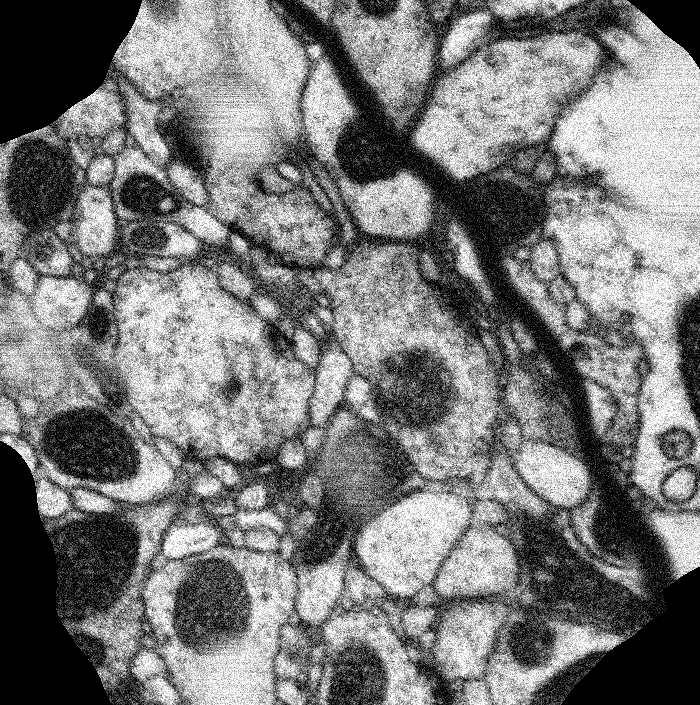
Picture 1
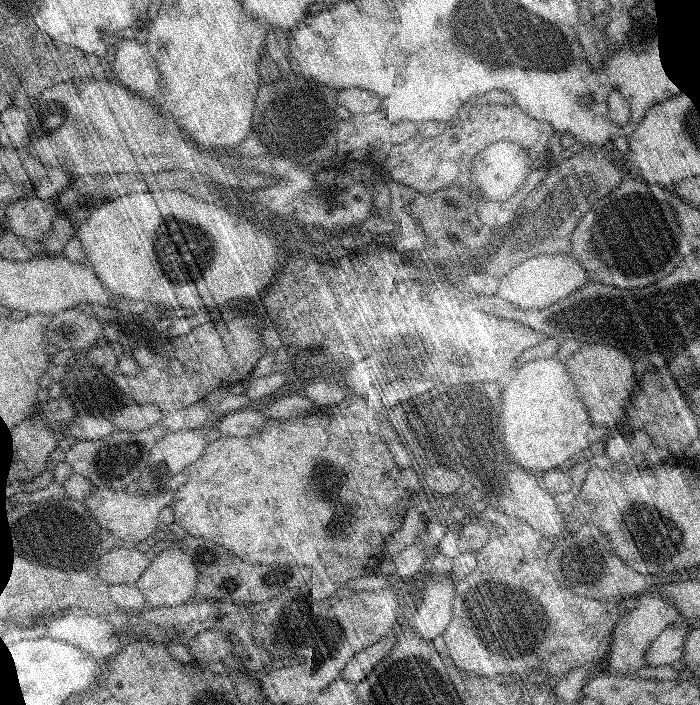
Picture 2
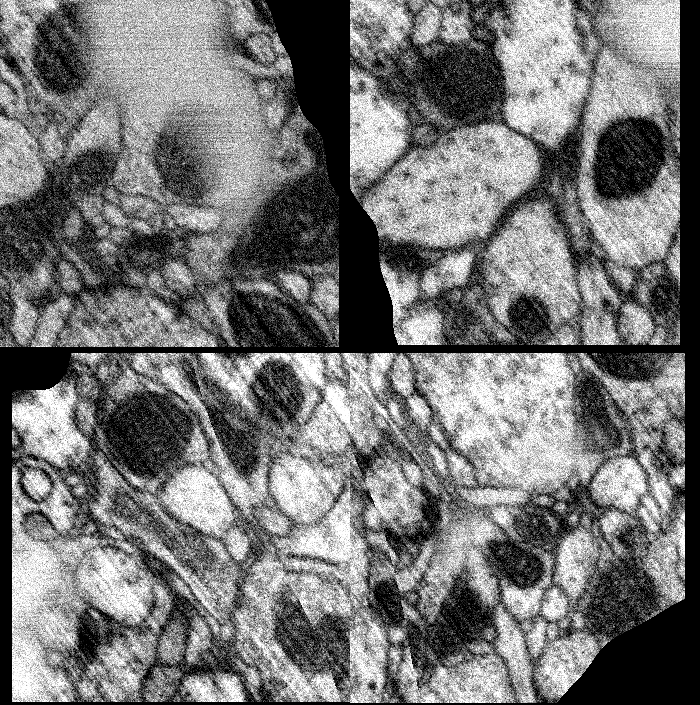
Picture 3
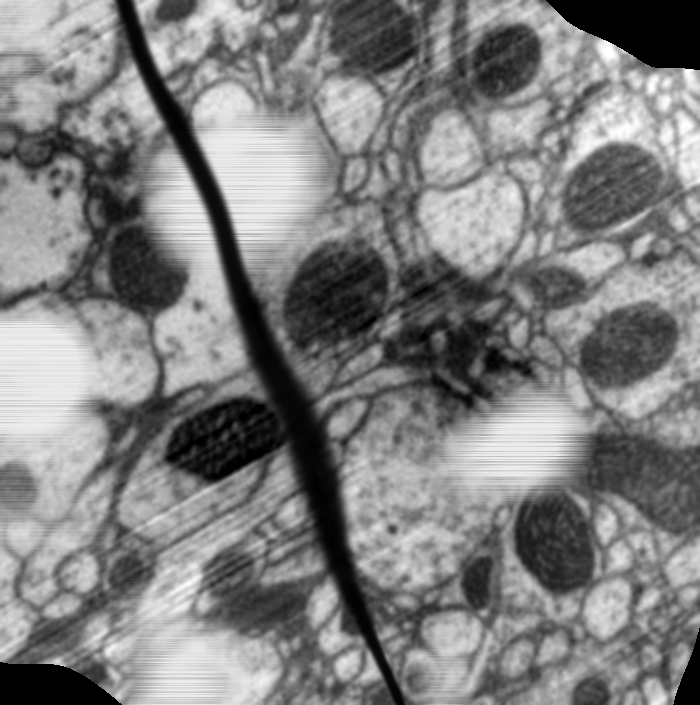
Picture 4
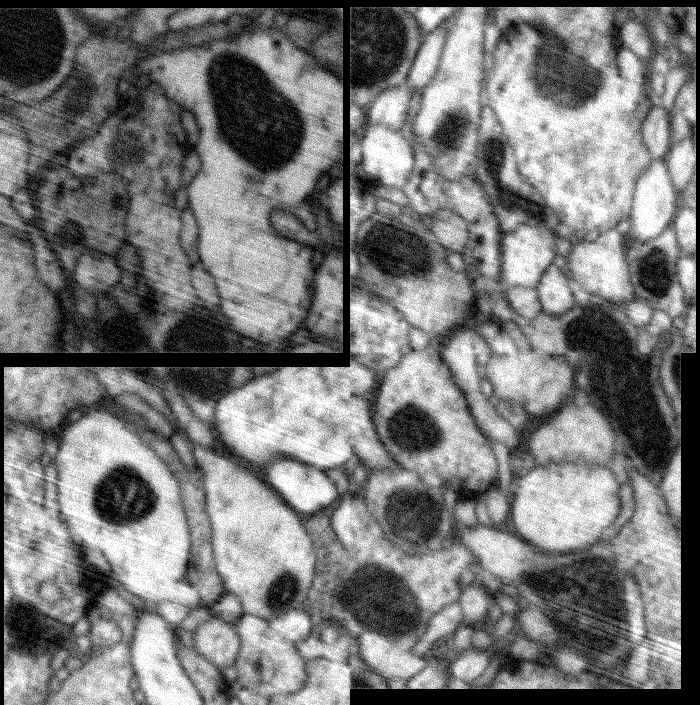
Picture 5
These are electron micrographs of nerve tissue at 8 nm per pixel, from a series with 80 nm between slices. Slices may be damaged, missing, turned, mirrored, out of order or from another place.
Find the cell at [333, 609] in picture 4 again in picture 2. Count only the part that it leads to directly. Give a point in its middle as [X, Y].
[134, 417]

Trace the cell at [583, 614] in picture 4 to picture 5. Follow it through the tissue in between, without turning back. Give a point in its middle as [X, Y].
[389, 158]

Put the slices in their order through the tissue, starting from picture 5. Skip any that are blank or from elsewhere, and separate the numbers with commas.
5, 2, 1, 3, 4

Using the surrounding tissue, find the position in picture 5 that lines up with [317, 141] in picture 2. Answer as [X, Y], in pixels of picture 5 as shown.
[178, 331]

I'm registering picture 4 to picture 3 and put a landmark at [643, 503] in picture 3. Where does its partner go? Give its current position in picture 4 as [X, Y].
[458, 665]

